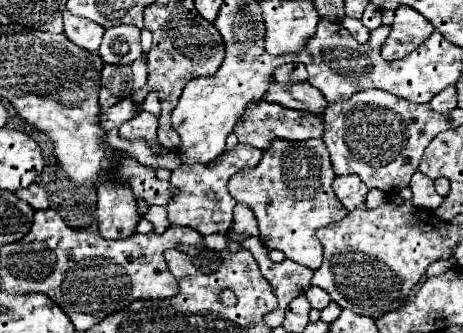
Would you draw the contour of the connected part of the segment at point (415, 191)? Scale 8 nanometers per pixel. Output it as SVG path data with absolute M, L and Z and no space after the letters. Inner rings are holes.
M416 171L412 175L410 189L412 189L412 203L418 209L432 209L434 211L442 203L442 197L434 191L434 181L420 171Z

